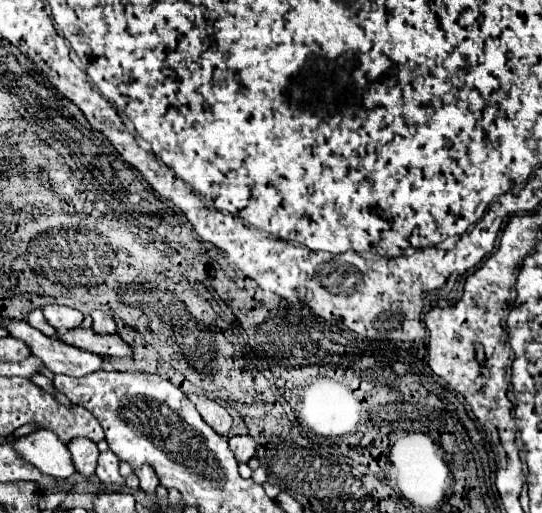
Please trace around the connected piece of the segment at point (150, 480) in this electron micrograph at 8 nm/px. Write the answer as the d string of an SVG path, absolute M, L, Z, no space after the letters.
M143 464L143 468L139 468L137 472L137 478L141 482L141 490L149 496L155 494L155 488L159 486L159 478L155 476L155 470L149 466L149 464Z

